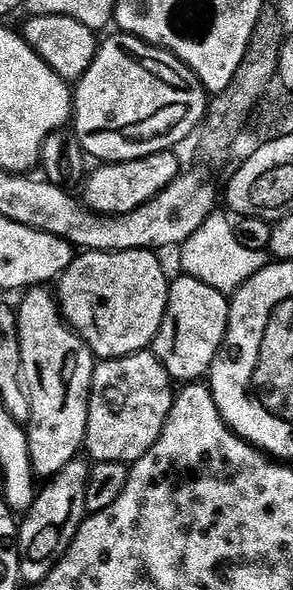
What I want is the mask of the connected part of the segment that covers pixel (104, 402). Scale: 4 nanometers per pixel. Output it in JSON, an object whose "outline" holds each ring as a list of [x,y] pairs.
{"outline":[[[153,352],[102,360],[94,368],[93,385],[89,389],[84,452],[89,452],[94,462],[132,463],[147,455],[167,423],[174,396],[175,382]]]}

